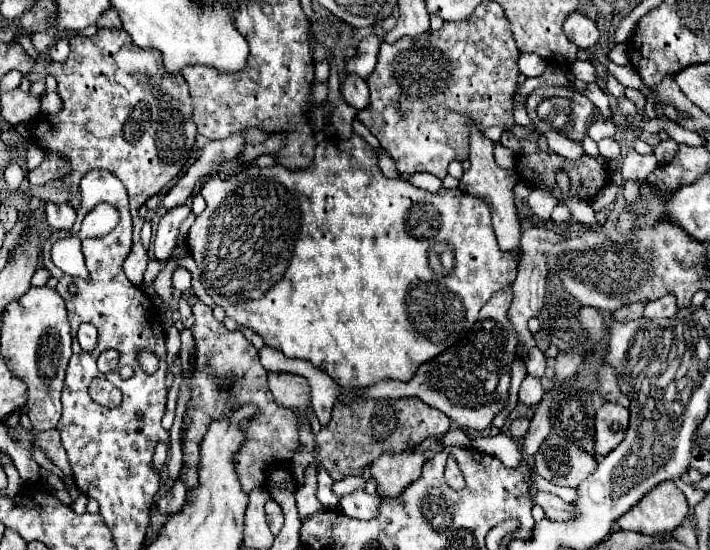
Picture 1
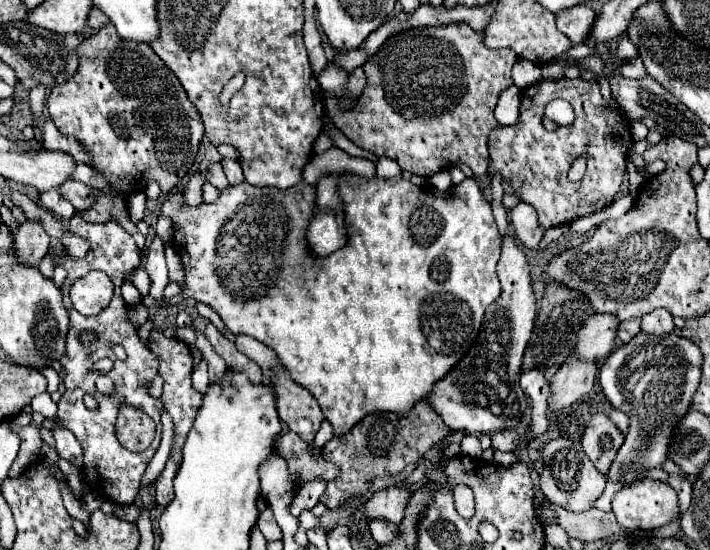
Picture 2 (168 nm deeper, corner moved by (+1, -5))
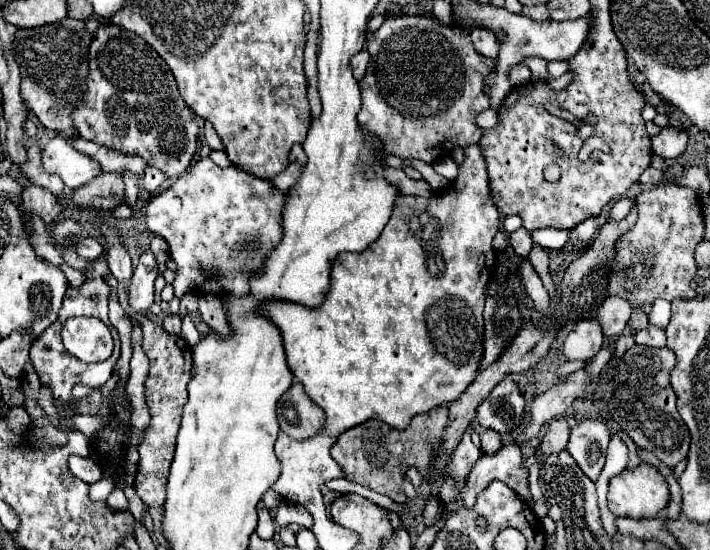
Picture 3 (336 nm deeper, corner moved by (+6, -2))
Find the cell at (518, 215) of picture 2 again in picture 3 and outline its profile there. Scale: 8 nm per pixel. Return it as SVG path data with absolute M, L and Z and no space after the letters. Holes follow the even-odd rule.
M525 228L515 230L513 234L509 234L509 246L513 248L513 252L515 252L517 256L527 258L527 254L531 252L531 246L533 246L531 234L529 234Z

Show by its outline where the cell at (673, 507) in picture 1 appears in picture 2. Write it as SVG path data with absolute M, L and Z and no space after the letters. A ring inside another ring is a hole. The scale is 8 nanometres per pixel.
M642 479L638 483L632 483L618 491L612 499L612 511L618 519L618 525L626 531L652 531L662 525L672 523L680 515L680 505L678 505L678 495L676 491L662 481L654 479Z

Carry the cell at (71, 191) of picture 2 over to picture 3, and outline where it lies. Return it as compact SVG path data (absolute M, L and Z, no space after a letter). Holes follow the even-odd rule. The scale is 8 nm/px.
M101 174L75 190L75 204L81 208L111 210L125 200L125 186L119 174Z

